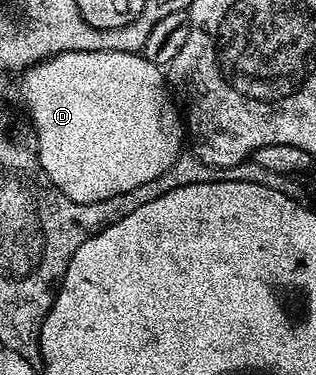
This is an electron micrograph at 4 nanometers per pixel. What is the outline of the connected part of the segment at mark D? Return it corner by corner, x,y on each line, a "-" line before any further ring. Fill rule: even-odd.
64,52
21,71
19,78
18,98
23,108
30,110
30,122
38,137
38,162
50,183
68,200
92,204
132,192
132,188
156,180
160,172
168,172
183,153
184,118
172,97
167,75
163,67
152,64
141,53

